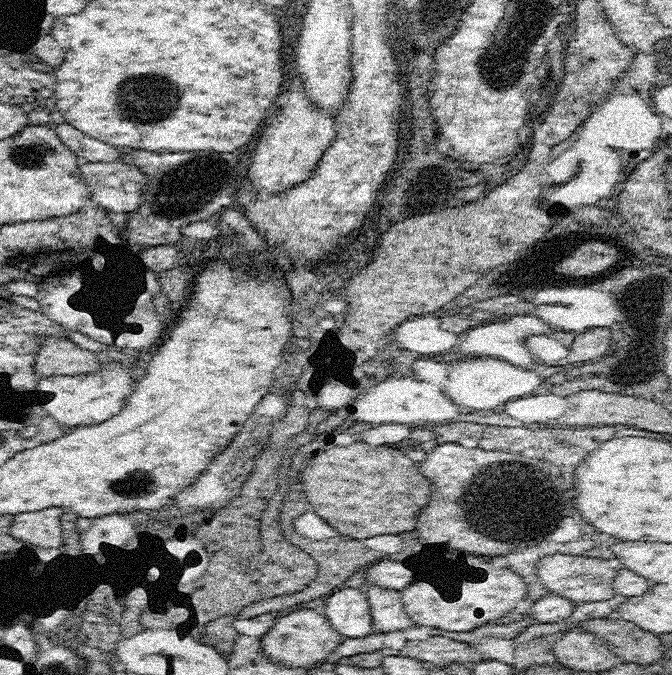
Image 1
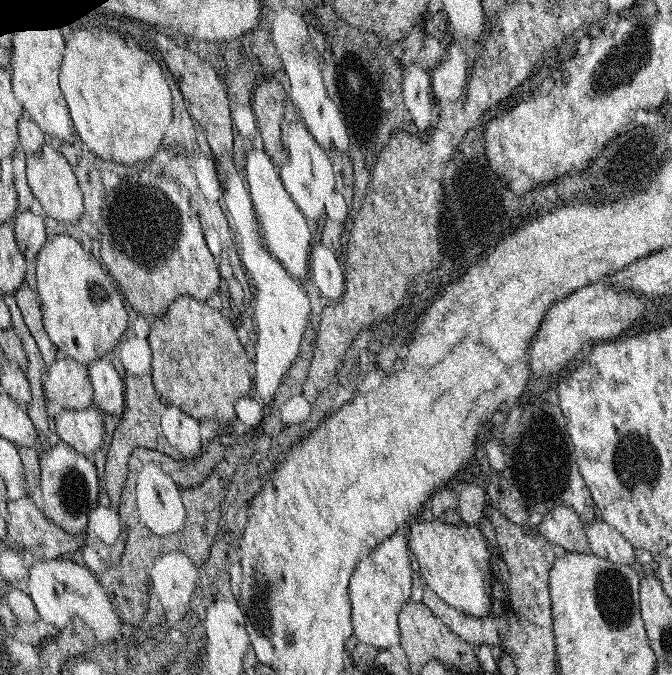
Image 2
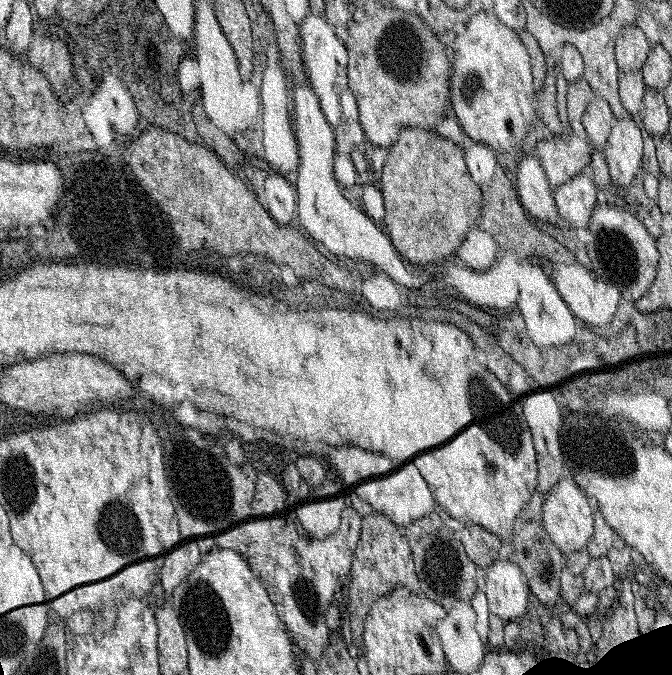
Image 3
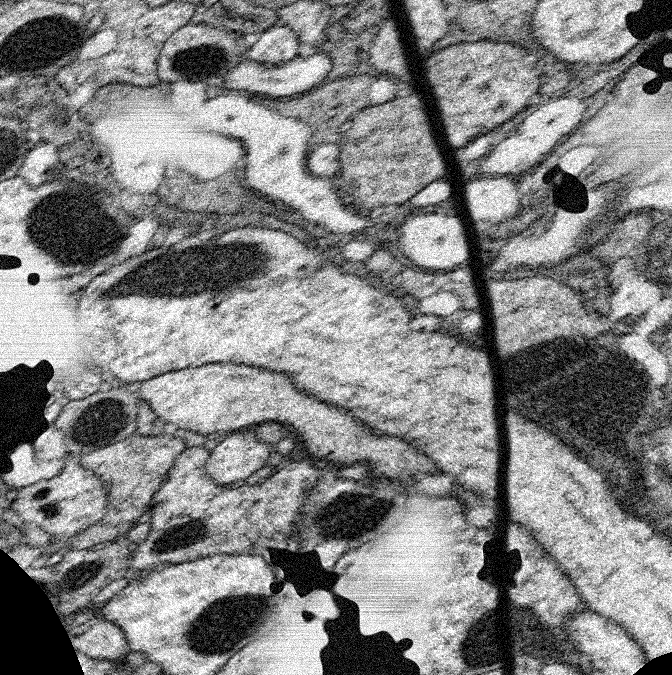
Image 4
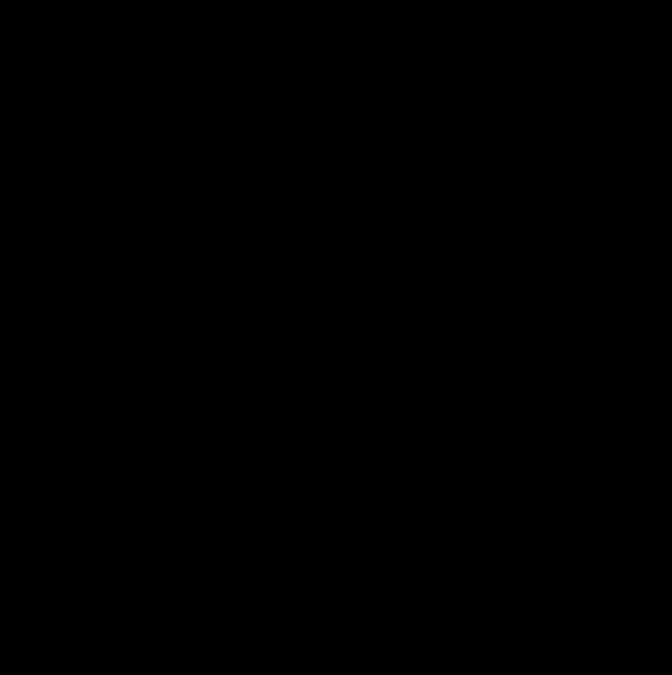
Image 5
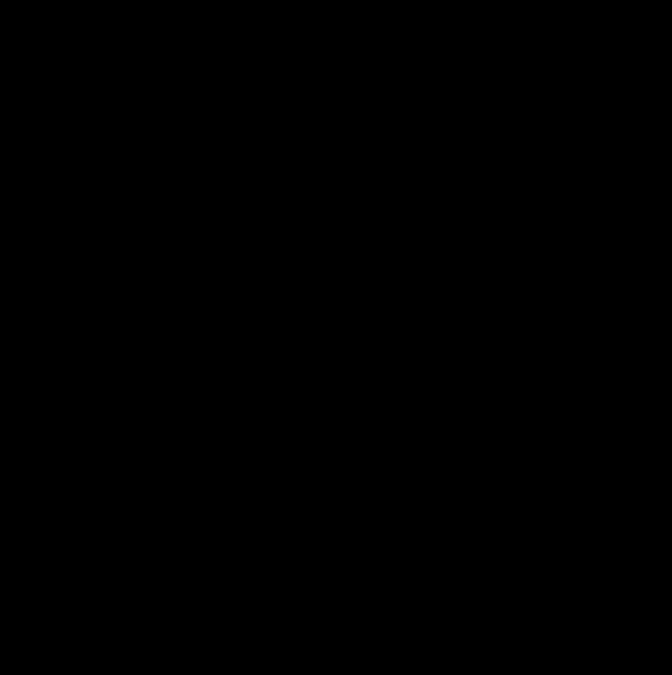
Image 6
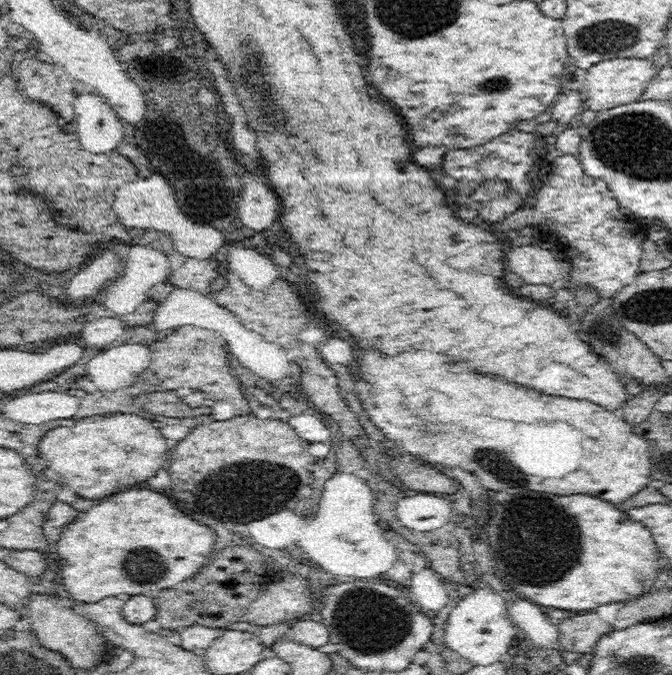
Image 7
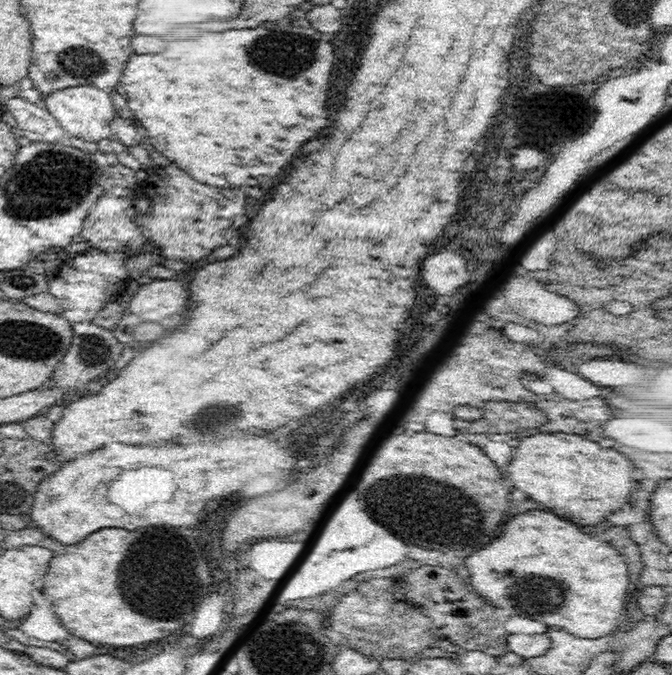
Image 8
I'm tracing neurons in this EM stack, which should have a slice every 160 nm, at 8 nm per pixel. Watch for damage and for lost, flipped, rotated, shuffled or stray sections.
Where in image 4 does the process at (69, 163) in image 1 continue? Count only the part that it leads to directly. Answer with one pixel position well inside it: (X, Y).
(191, 617)

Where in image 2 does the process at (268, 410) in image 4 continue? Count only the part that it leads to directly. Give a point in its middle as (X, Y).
(380, 583)

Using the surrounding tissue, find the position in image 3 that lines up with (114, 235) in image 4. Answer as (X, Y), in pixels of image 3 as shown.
(559, 420)

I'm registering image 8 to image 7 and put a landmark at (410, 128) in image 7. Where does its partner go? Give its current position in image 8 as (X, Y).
(287, 168)

